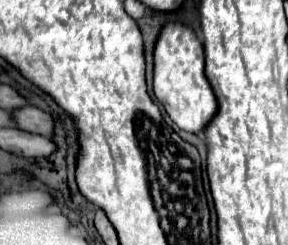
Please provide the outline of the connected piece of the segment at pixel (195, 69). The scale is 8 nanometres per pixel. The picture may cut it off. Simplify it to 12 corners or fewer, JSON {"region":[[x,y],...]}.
{"region":[[163,23],[153,93],[169,119],[199,133],[217,111],[201,39]]}

